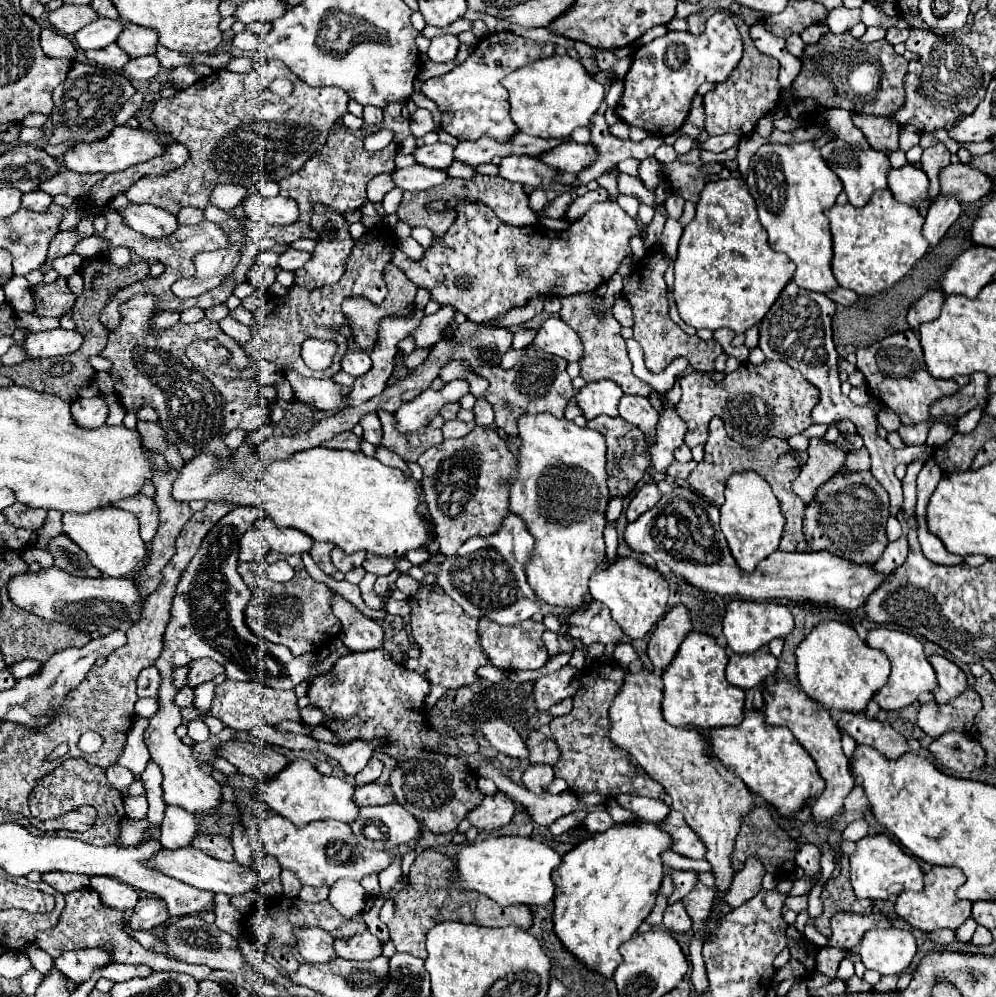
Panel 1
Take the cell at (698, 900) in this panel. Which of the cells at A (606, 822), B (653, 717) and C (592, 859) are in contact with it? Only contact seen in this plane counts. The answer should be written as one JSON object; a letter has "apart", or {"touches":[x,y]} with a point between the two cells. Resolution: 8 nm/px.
{"A":"apart","B":{"touches":[714,896]},"C":"apart"}

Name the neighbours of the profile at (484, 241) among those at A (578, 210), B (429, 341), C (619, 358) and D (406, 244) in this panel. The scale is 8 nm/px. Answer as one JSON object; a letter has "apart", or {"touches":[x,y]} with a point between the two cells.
{"A":{"touches":[587,210]},"B":{"touches":[451,306]},"C":{"touches":[576,294]},"D":{"touches":[410,256]}}

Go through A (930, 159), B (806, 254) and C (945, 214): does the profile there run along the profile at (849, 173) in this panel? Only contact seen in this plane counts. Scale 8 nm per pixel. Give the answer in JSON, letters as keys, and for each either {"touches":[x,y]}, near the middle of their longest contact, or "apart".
{"A":"apart","B":{"touches":[831,169]},"C":"apart"}

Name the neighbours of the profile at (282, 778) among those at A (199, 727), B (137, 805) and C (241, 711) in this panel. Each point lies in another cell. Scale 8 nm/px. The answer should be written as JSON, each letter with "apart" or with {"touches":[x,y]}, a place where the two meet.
{"A":"apart","B":"apart","C":"apart"}

